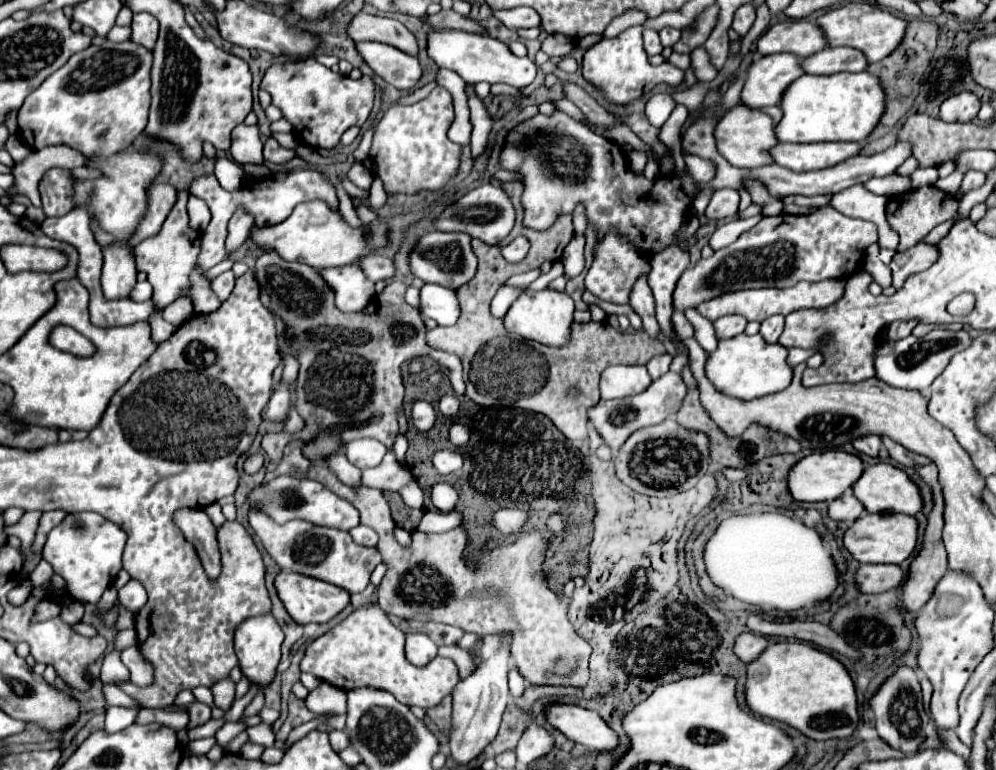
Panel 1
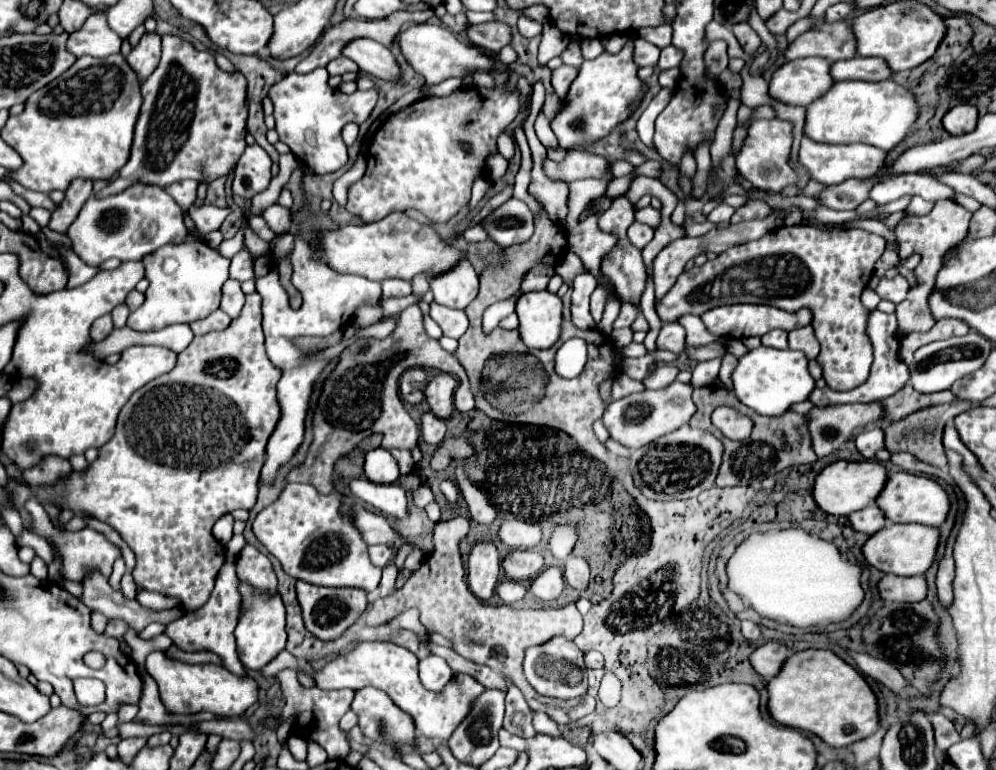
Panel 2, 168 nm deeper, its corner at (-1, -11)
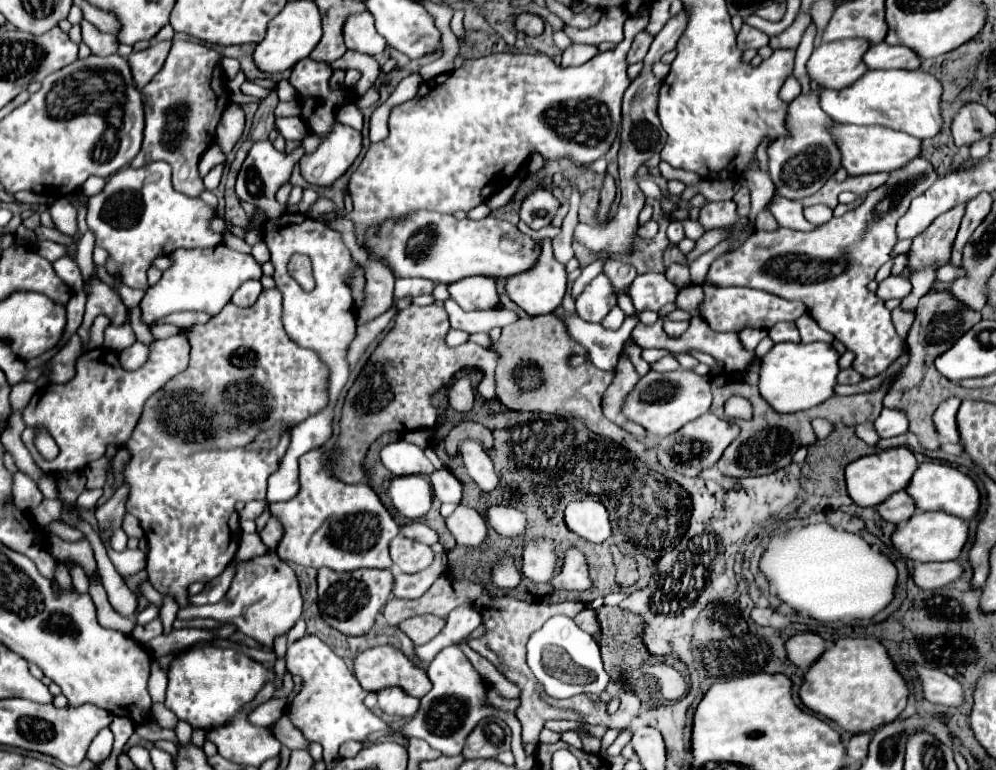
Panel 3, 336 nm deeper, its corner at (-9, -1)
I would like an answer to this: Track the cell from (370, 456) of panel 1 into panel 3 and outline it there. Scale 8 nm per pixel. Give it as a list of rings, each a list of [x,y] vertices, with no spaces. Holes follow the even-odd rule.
[[[403,439],[385,445],[379,457],[381,457],[381,463],[393,475],[419,475],[419,473],[431,473],[435,469],[419,447]]]

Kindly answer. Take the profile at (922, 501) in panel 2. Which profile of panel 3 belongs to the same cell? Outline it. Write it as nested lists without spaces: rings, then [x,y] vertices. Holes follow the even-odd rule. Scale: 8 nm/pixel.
[[[935,461],[919,463],[919,467],[913,473],[905,491],[907,491],[907,495],[911,495],[911,499],[915,501],[915,507],[919,511],[945,511],[945,513],[951,513],[951,515],[967,521],[979,509],[979,491],[977,491],[977,485],[973,483],[973,479],[967,477],[965,473],[957,471],[955,467],[941,465]]]

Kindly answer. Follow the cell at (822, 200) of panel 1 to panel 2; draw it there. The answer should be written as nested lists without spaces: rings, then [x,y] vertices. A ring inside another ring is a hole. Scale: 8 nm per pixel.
[[[747,199],[741,207],[735,209],[733,217],[729,223],[739,223],[739,221],[747,221],[747,219],[759,219],[759,217],[765,217],[769,215],[771,209],[765,201],[755,201],[755,199]]]

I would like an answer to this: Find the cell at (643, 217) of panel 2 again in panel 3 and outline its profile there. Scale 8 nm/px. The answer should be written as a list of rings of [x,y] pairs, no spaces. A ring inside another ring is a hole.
[[[683,219],[681,223],[683,223],[683,229],[685,229],[685,235],[687,235],[689,239],[693,239],[693,241],[697,241],[697,239],[699,239],[699,237],[705,233],[705,229],[701,227],[701,223],[699,223],[699,221]]]

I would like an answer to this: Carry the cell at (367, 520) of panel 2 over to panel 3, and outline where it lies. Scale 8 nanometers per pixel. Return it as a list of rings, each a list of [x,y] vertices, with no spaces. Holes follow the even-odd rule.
[[[411,521],[403,527],[399,527],[399,533],[403,537],[409,537],[409,539],[415,539],[419,543],[425,543],[425,545],[433,545],[437,541],[437,533],[433,529],[429,529],[425,523],[421,521]]]

